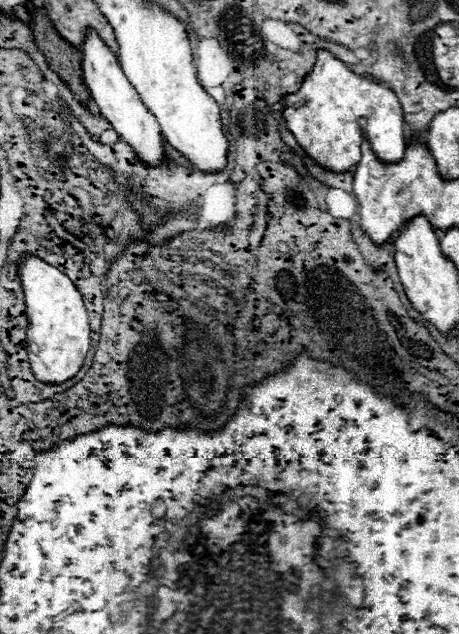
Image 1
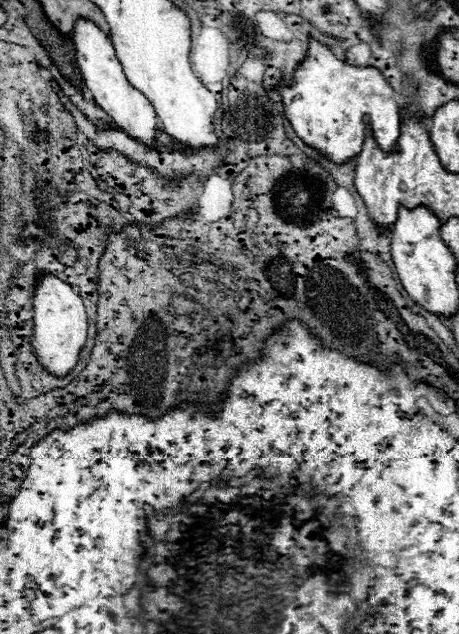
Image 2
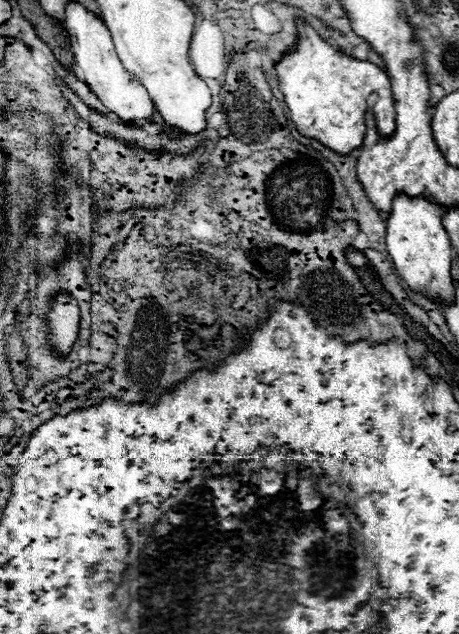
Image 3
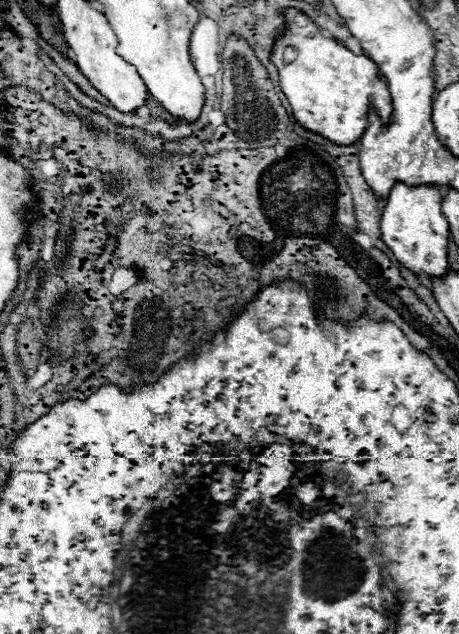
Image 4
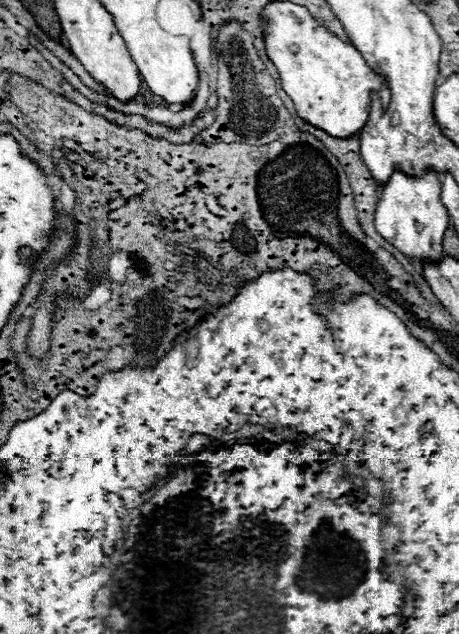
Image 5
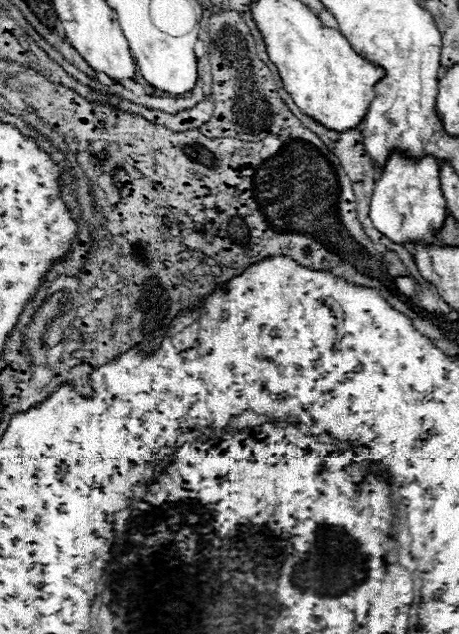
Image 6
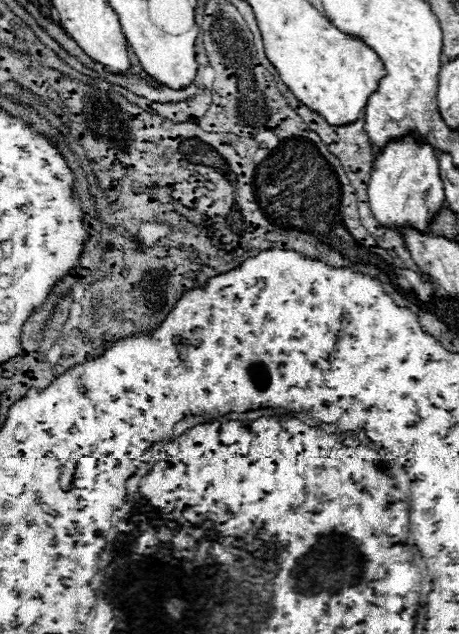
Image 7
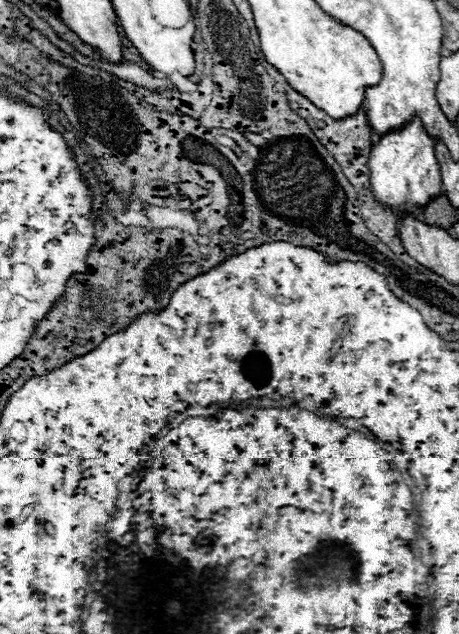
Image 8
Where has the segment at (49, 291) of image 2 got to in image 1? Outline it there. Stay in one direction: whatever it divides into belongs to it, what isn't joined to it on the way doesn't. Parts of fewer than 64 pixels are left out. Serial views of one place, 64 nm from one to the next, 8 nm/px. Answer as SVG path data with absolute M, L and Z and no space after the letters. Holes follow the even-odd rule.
M30 254L20 264L20 282L26 296L26 340L32 370L38 380L62 384L82 368L90 348L90 326L82 296L66 274Z

